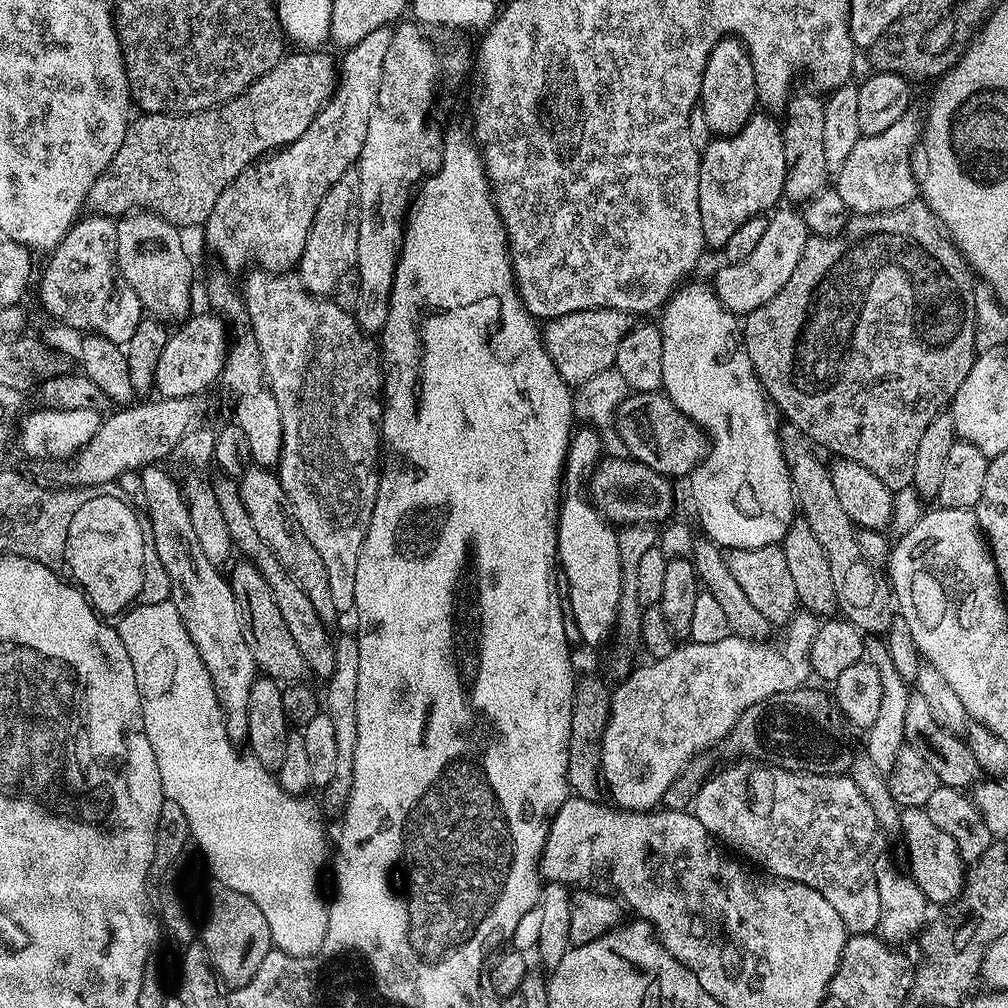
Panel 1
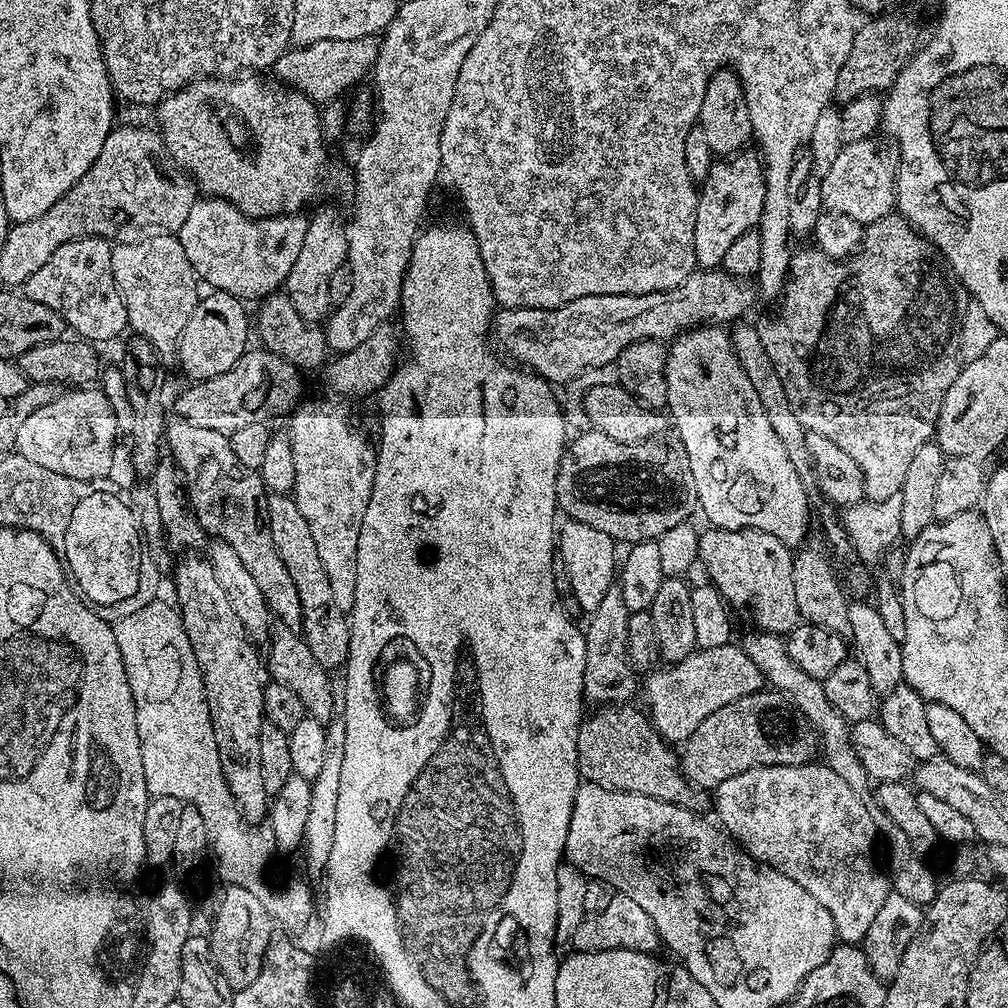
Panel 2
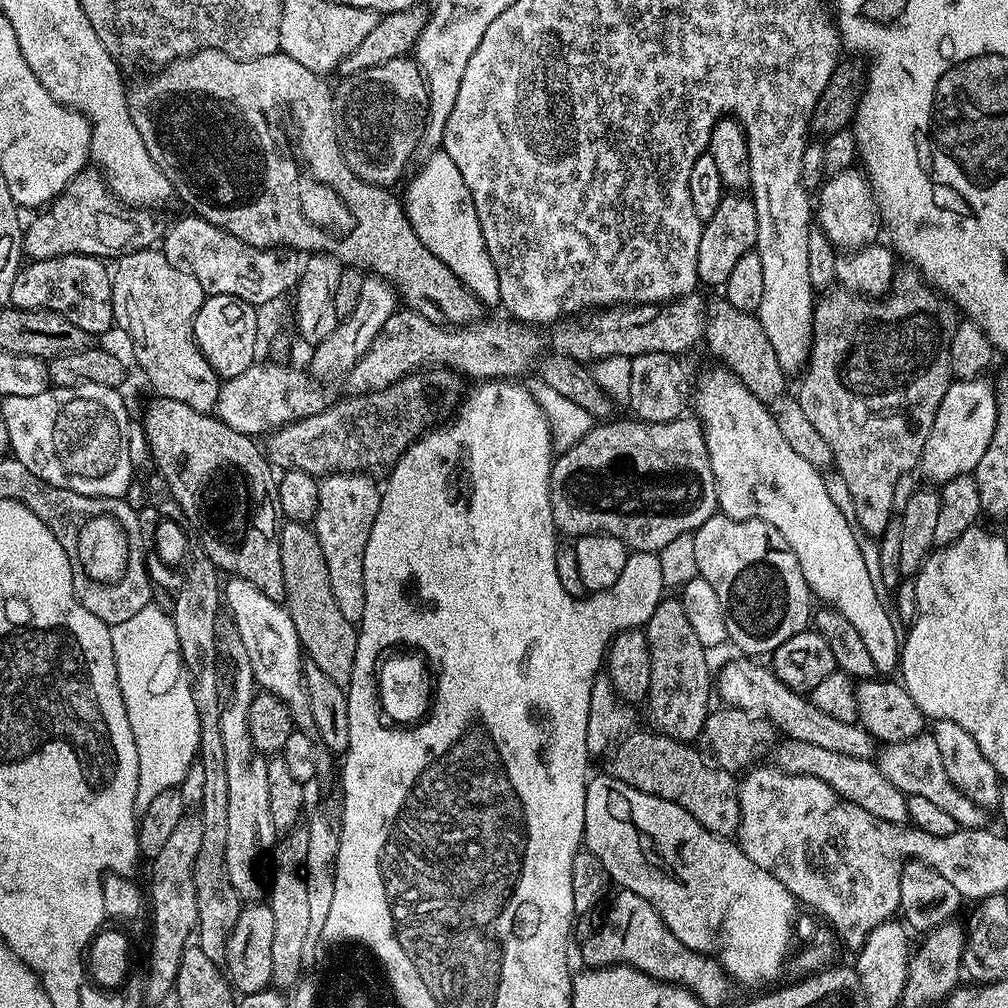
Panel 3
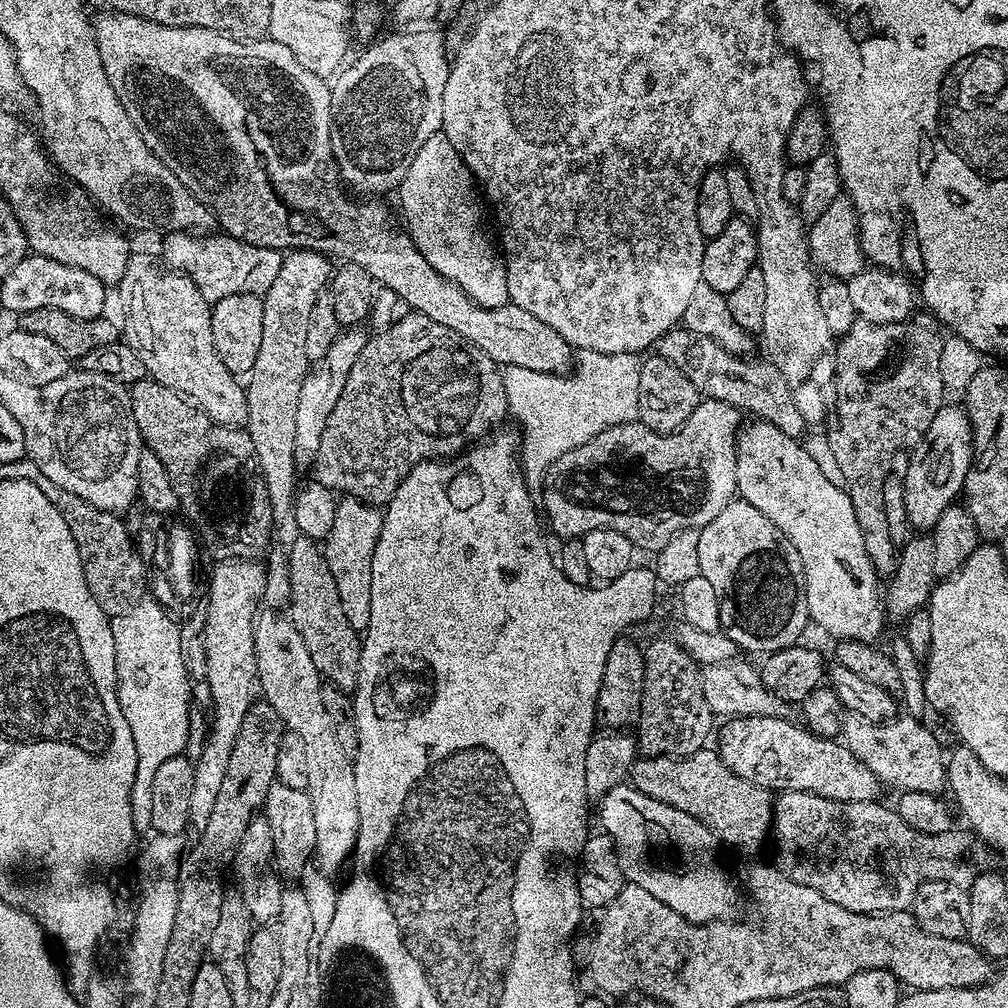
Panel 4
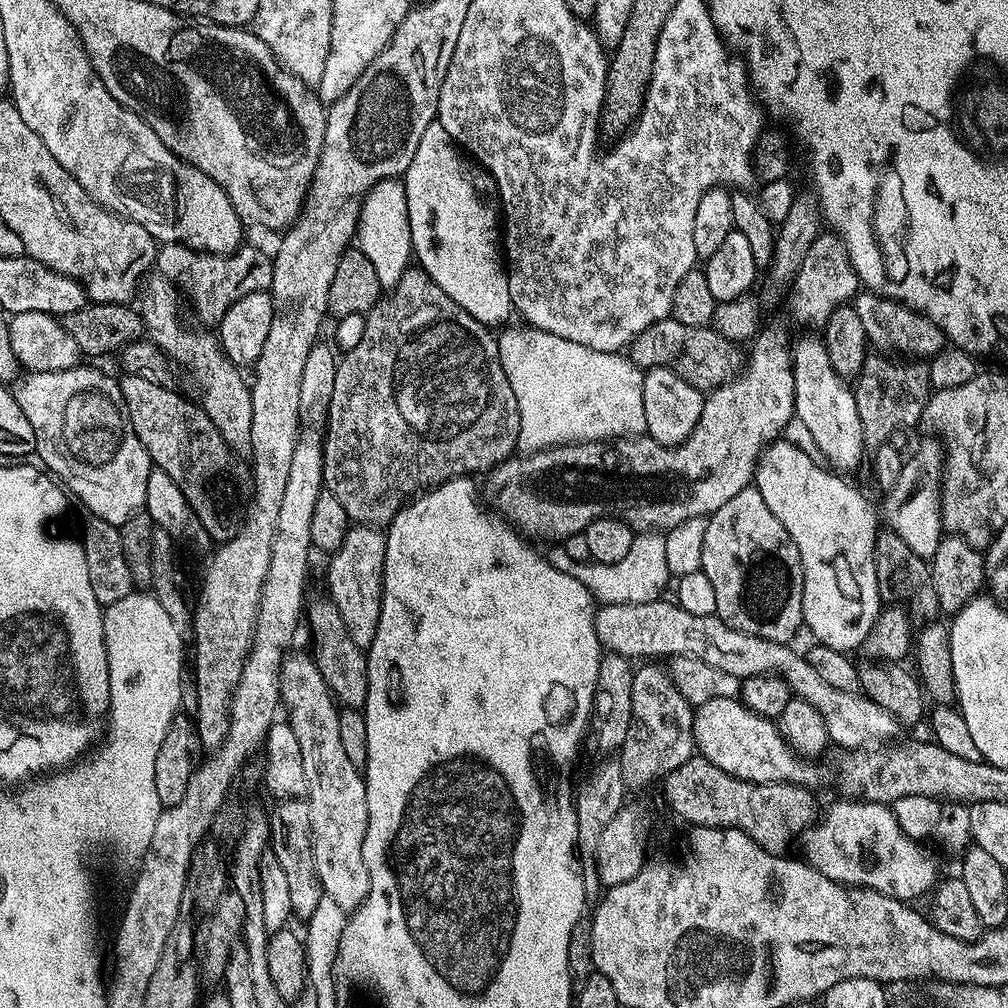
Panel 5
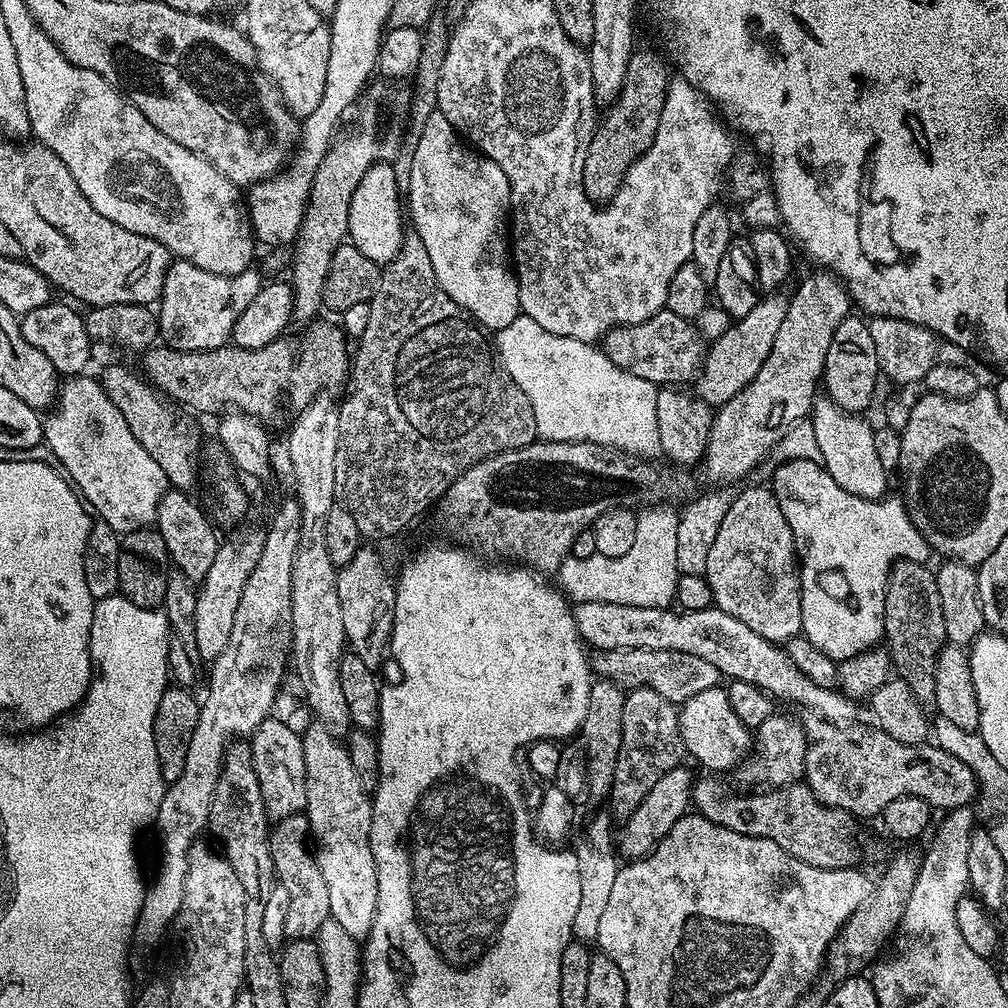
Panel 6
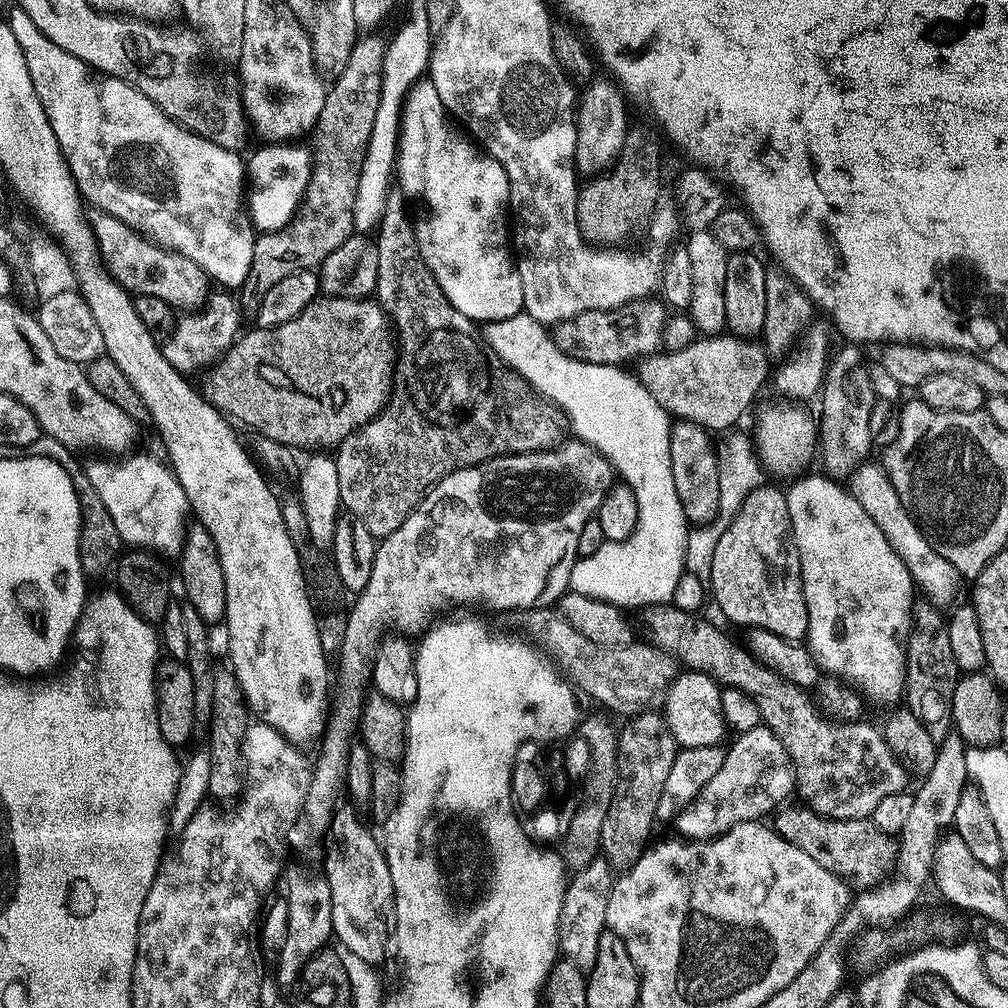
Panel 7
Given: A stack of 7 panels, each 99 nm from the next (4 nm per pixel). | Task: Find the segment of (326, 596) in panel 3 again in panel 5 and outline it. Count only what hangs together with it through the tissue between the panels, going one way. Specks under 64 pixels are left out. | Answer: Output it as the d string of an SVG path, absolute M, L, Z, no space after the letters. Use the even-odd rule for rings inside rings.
M331 602L324 604L309 603L306 608L306 628L312 631L316 642L314 659L318 670L324 675L328 691L343 707L363 709L368 693L368 658L365 649L359 648L338 614L338 606Z

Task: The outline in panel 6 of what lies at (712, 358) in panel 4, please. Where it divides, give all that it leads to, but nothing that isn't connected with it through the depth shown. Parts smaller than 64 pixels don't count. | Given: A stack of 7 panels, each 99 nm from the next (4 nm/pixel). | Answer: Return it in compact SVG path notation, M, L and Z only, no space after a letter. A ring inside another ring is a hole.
M665 308L644 322L610 329L602 338L602 351L622 370L657 386L680 386L699 375L706 344L696 326Z

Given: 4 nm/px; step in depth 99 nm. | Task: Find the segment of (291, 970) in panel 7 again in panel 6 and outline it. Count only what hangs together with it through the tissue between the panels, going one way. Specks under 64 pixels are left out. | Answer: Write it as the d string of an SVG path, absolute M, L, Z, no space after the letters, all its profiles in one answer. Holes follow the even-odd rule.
M295 812L271 825L268 841L270 858L274 862L275 879L288 891L290 903L286 905L286 930L288 940L310 940L316 937L322 922L330 918L330 897L322 870L318 870L313 849L310 847L308 817L304 812Z

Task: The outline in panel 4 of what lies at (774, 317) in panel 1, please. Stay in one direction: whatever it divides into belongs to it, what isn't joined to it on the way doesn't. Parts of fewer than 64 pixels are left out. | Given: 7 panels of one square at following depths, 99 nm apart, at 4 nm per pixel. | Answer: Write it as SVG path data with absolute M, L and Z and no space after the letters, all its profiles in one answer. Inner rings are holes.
M924 314L921 320L916 319L898 324L872 324L866 319L857 319L851 330L839 337L835 351L836 429L829 431L827 437L834 458L842 466L845 479L843 489L854 506L854 518L858 518L858 526L864 531L866 554L880 578L891 577L898 563L898 545L890 534L883 497L883 487L886 486L888 476L894 472L892 459L904 447L907 449L913 442L924 437L930 422L934 422L934 414L938 414L938 410L946 404L946 389L942 374L938 371L938 358L942 358L944 345L941 325L928 314Z

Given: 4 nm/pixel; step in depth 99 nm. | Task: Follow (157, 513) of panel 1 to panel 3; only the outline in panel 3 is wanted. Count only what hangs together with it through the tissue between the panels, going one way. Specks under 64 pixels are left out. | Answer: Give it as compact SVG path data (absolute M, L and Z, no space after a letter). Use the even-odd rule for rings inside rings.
M240 658L230 682L230 692L221 703L219 730L222 746L225 747L226 774L229 783L229 830L226 833L226 862L230 882L238 892L241 901L256 902L264 894L256 876L255 864L261 852L267 853L278 839L278 829L270 811L270 788L267 759L253 746L249 730L250 702L256 693L253 671L245 659Z

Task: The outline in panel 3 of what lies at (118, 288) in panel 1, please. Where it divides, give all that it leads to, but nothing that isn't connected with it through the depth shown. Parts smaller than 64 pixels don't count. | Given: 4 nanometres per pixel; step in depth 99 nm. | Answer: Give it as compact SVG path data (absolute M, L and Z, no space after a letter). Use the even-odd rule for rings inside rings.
M66 254L25 263L20 273L14 278L14 290L10 290L11 307L44 308L47 312L62 314L62 318L74 322L74 326L82 326L82 330L90 334L104 332L111 326L112 312L114 313L112 277L109 265L104 264L107 263L99 256L83 256L82 254Z

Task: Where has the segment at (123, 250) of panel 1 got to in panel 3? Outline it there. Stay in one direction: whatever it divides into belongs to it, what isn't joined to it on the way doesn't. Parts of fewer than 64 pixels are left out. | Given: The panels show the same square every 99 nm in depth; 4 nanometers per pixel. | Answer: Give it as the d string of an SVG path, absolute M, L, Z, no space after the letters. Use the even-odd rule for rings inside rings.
M144 248L119 257L111 269L112 302L124 311L132 352L144 376L156 387L156 396L186 402L199 412L211 413L220 393L221 377L206 362L192 336L194 318L206 299L198 278L170 263L163 251Z

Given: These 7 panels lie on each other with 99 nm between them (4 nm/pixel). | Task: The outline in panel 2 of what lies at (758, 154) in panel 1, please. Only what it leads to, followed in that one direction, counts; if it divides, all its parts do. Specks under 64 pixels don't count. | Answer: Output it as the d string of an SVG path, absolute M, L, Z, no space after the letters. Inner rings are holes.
M745 150L737 155L720 158L713 163L708 176L699 185L694 222L694 254L701 269L716 270L723 265L726 250L738 238L753 231L762 218L766 199L764 166L759 155Z

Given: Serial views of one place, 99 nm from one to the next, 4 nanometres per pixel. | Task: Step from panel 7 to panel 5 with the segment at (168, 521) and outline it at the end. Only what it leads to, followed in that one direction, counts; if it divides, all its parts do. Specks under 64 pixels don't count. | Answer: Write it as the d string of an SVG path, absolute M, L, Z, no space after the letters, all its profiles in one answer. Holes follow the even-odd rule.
M84 366L61 372L32 372L25 376L24 381L19 381L20 389L15 389L14 395L18 406L22 406L22 414L26 414L30 426L34 426L35 455L40 456L39 463L73 497L76 495L92 511L95 519L117 526L125 524L135 512L144 508L147 478L154 465L148 451L134 434L117 377Z

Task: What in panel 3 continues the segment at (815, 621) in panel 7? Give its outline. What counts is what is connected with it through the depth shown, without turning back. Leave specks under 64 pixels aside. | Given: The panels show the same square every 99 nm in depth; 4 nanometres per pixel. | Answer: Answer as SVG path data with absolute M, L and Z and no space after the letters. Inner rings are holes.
M715 367L706 369L697 380L695 377L694 416L704 430L710 470L716 483L716 502L719 511L735 520L765 520L777 528L782 538L786 538L790 550L794 550L798 566L802 566L802 574L813 597L821 605L840 612L854 629L858 630L863 645L869 650L870 658L874 658L877 673L895 673L900 666L902 651L902 636L901 633L896 633L897 621L893 613L879 602L873 583L870 582L866 564L863 562L861 541L856 538L857 533L850 520L834 506L833 499L827 494L825 477L786 442L769 405L763 404L758 397L750 394L748 387L729 368ZM984 378L953 379L946 390L946 398L942 398L938 414L934 414L934 426L930 426L930 438L926 438L918 465L918 472L928 479L925 481L929 485L943 486L955 476L975 473L978 462L982 462L982 454L986 454L986 446L990 446L990 438L994 438L994 426L998 418L996 389L986 381Z

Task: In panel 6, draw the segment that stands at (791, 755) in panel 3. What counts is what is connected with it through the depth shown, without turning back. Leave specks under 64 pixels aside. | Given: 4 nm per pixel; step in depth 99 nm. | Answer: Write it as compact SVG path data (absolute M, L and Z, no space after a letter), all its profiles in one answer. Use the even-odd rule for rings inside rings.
M717 686L711 688L710 690L702 690L702 694L694 694L694 698L690 698L685 702L685 704L679 705L680 709L680 737L682 738L682 742L684 743L684 751L690 757L693 756L694 759L697 760L698 763L704 767L704 770L707 770L712 774L724 774L720 772L724 772L729 768L729 770L735 769L737 765L741 763L751 753L754 747L754 736L753 733L749 730L749 728L744 725L741 719L738 718L738 714L734 714L734 706L730 706L730 698L728 697L728 689L724 686Z

